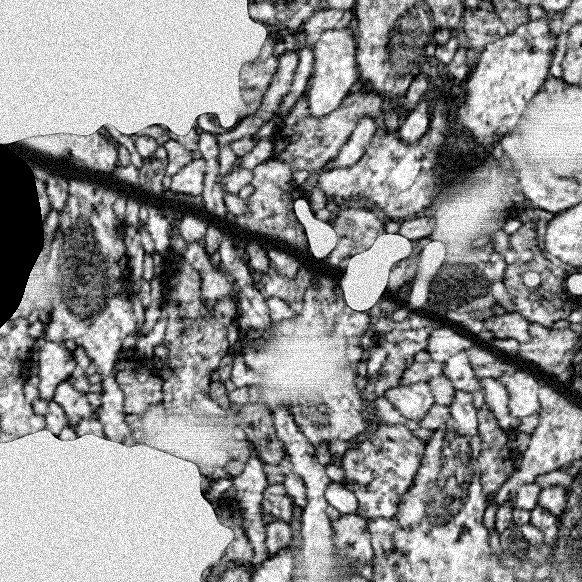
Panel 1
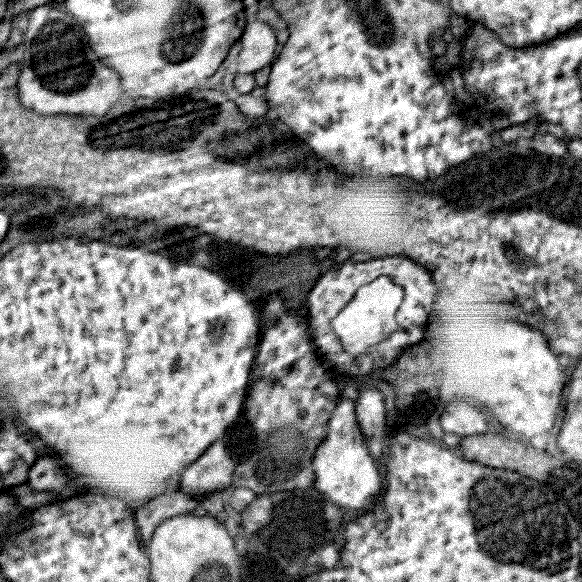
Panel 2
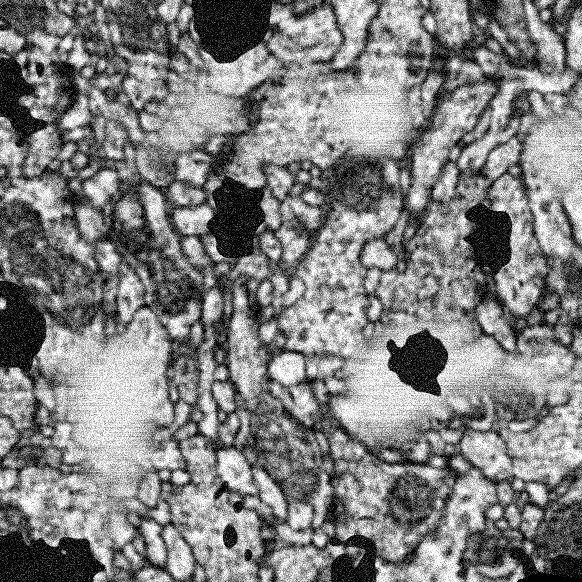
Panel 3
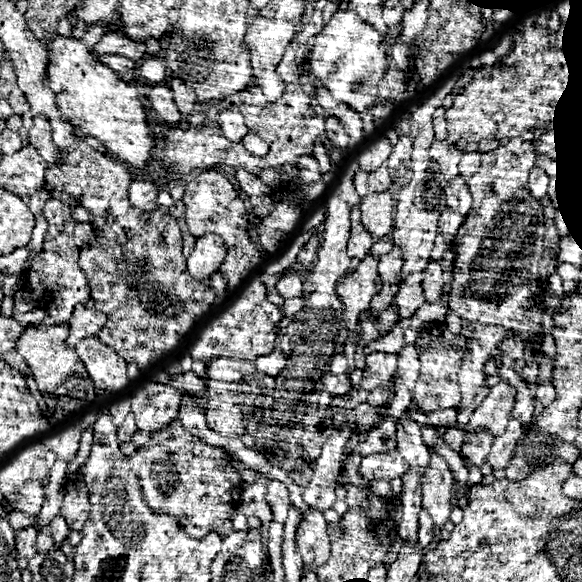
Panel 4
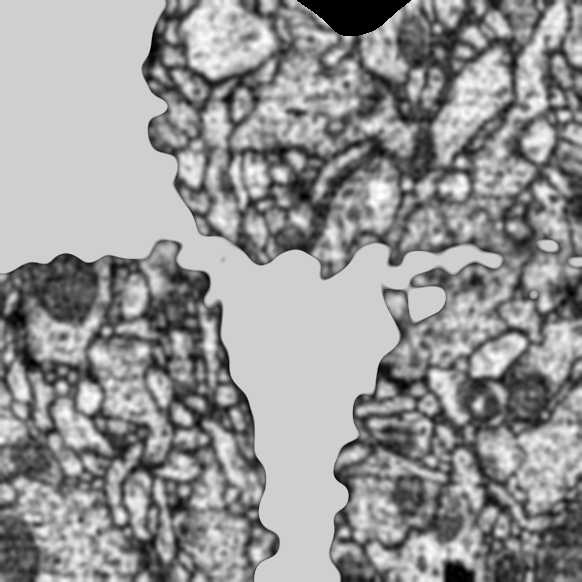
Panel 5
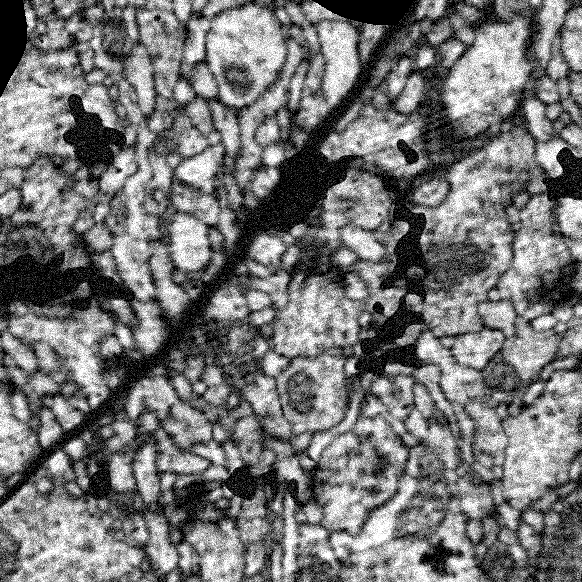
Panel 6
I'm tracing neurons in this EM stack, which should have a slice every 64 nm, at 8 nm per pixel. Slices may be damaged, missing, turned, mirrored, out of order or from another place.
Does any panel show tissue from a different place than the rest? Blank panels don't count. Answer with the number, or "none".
2

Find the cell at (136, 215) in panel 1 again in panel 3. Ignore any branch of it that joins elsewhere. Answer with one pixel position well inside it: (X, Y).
(108, 257)

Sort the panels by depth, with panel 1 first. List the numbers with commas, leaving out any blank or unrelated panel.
1, 6, 4, 5, 3

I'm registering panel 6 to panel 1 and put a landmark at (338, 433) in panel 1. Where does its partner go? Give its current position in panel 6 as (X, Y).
(322, 425)

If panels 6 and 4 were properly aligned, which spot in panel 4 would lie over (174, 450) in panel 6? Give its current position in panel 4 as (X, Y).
(384, 452)

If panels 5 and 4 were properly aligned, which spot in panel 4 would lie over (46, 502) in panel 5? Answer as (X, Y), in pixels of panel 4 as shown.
(532, 494)

